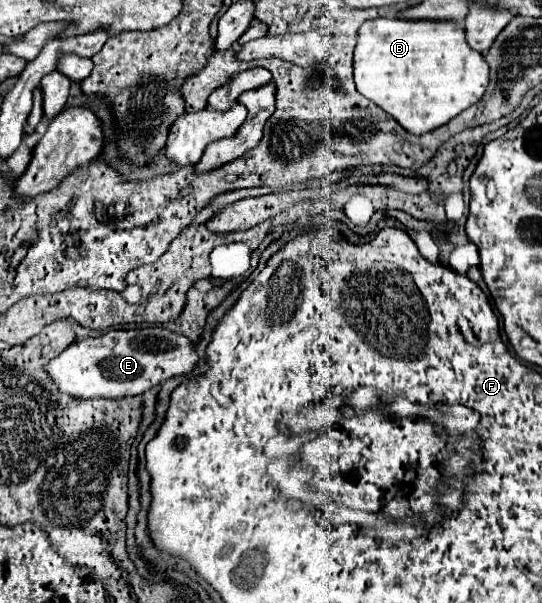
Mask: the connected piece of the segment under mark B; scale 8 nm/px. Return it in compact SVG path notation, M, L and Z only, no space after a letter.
M369 19L361 25L355 47L357 91L387 111L405 131L425 135L447 125L483 97L489 67L465 43L465 31L453 23Z

